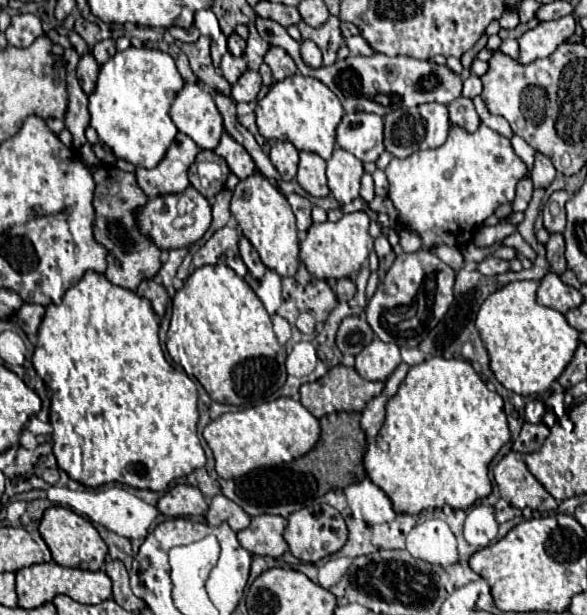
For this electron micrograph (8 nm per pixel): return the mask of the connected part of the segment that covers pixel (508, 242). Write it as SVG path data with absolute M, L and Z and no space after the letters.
M517 229L513 235L506 237L501 243L502 245L517 249L520 254L527 257L532 262L536 258L535 251L523 240Z

